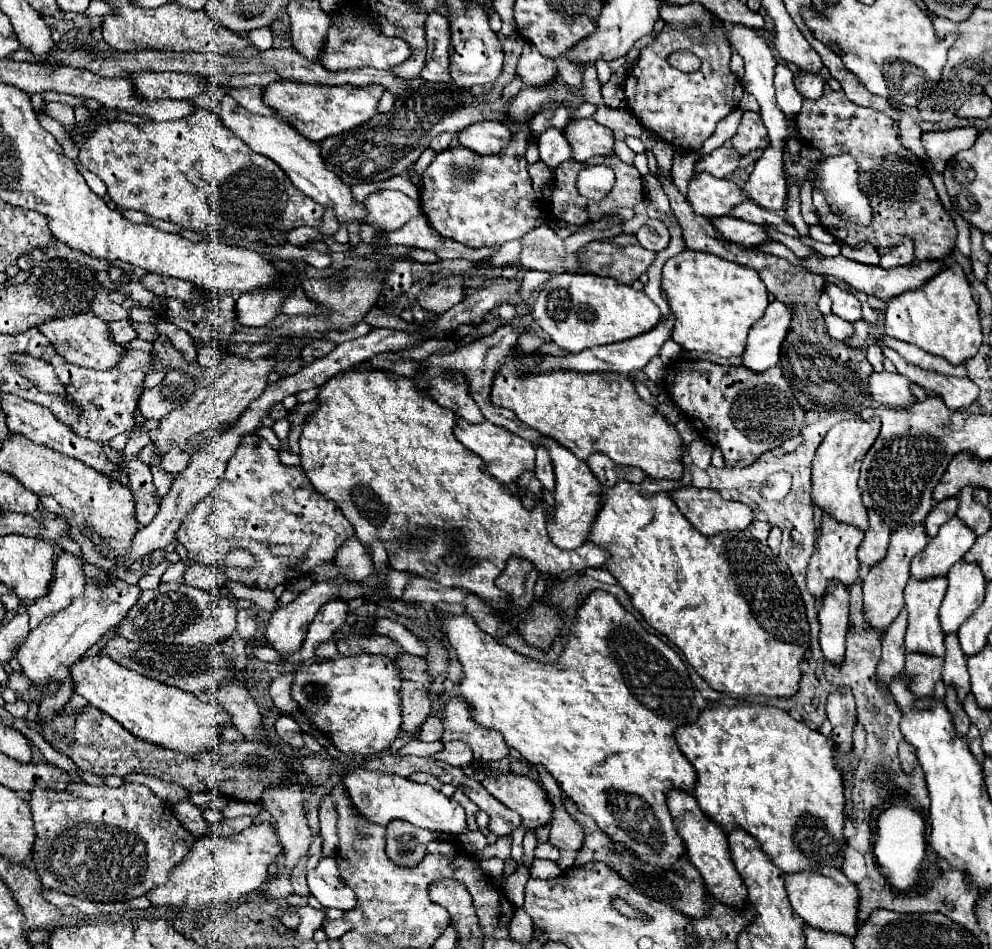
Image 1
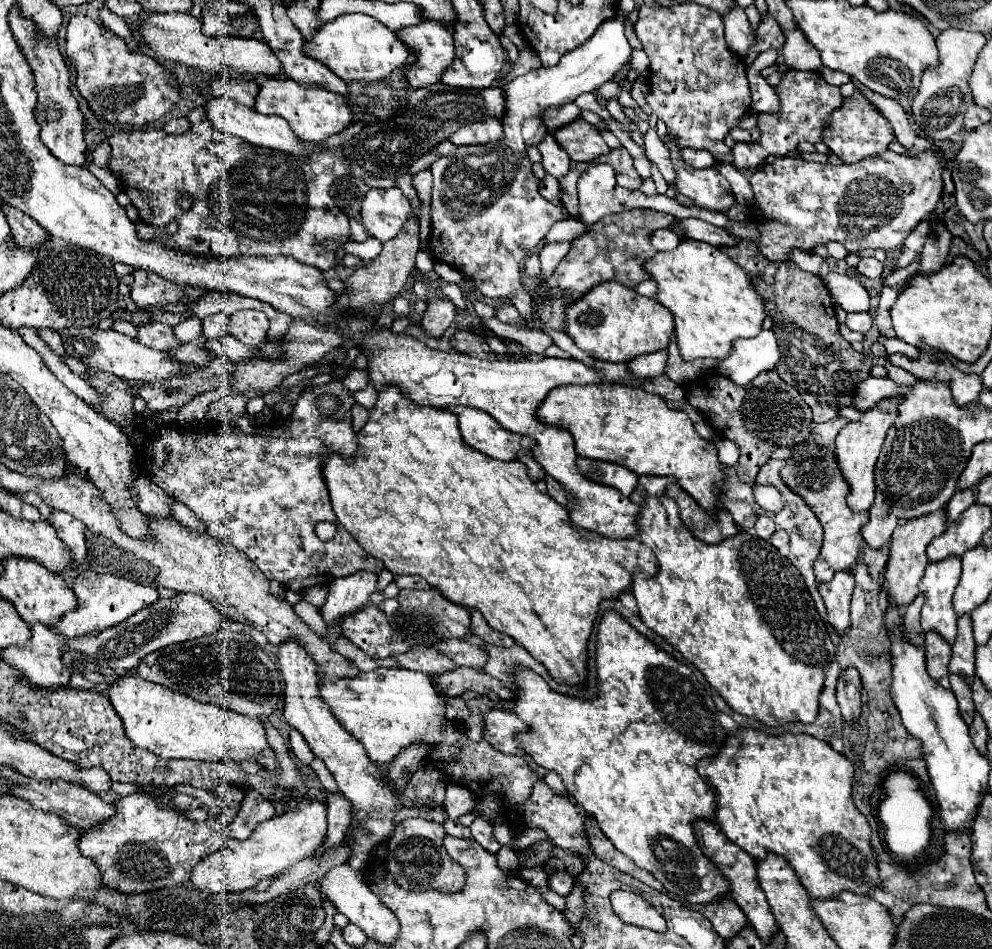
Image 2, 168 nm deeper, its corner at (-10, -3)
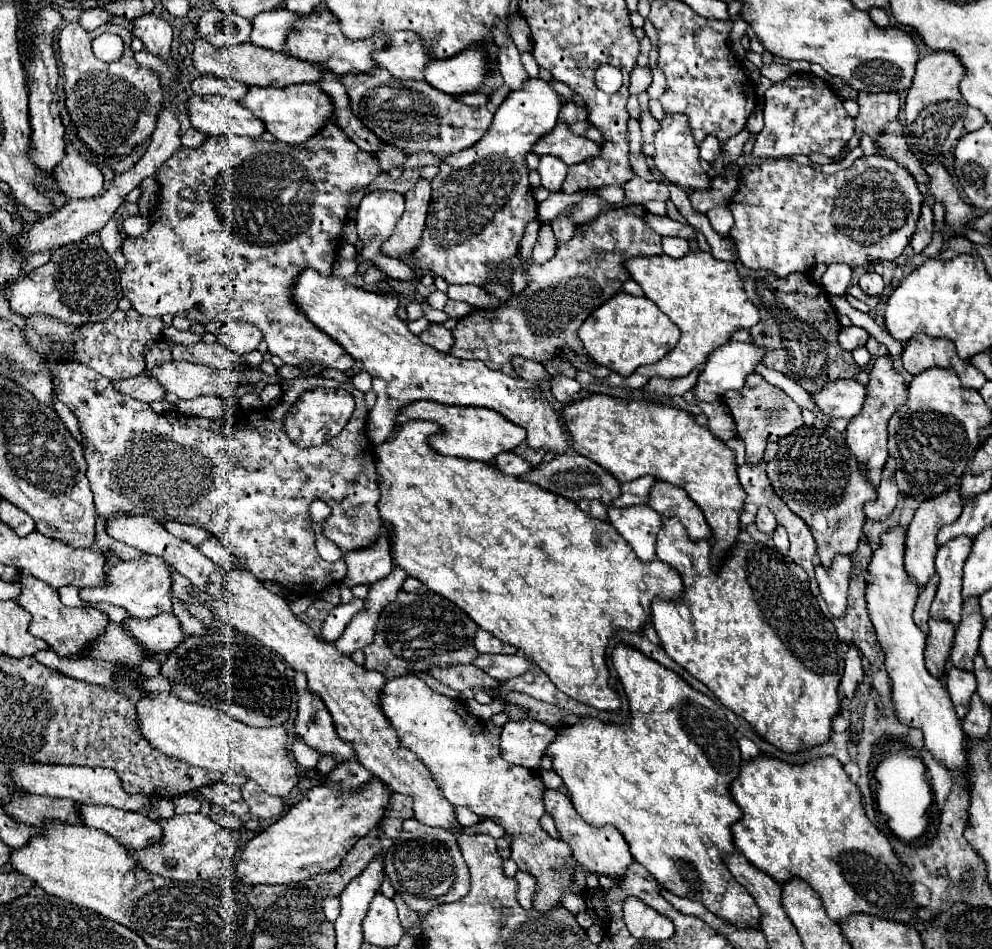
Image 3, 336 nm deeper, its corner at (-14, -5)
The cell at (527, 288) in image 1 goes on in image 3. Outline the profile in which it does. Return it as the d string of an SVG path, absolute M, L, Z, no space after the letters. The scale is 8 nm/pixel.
M630 120L628 122L630 134L628 134L628 142L630 142L630 152L642 152L642 132L640 132L640 122L638 120Z

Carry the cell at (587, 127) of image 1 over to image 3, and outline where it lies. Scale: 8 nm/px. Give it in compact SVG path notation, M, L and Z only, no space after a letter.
M558 122L552 132L548 132L538 144L534 144L532 152L536 154L552 154L564 160L568 166L580 164L580 160L588 160L588 156L596 156L600 152L600 144L592 142L590 138L578 136L570 130L568 124Z

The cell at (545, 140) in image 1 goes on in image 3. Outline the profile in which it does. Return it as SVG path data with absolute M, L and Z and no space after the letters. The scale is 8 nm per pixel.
M542 156L538 172L542 178L542 186L548 188L550 192L558 192L566 178L568 166L562 160L556 160L556 156Z

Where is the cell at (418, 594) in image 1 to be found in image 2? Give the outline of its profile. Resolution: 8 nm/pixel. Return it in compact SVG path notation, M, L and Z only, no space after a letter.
M394 576L398 588L412 588L412 590L430 590L430 584L420 576Z

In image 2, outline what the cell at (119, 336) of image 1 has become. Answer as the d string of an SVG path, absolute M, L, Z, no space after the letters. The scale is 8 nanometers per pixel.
M152 322L148 326L140 326L138 328L138 342L142 342L144 346L148 348L154 348L154 350L164 350L164 352L170 352L170 350L176 350L182 342L174 336L172 328L166 326L166 324L160 324L160 322Z

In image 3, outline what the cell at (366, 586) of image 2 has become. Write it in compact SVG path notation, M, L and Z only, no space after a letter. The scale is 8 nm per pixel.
M382 532L380 540L372 548L348 552L346 564L348 564L348 576L338 584L340 588L342 586L354 588L358 584L370 586L370 584L382 580L384 576L388 576L388 572L392 572L394 564L392 564L392 558L390 558L386 534Z

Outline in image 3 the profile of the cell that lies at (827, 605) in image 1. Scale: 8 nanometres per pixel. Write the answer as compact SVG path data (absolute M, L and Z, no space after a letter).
M836 556L832 566L826 570L820 564L816 566L816 580L822 592L822 598L828 604L828 610L834 618L844 616L848 606L848 584L852 574L852 562L848 556Z

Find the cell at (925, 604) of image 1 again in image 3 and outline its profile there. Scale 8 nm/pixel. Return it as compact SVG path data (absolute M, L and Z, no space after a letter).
M956 538L938 548L936 554L936 574L940 576L940 584L936 590L936 598L930 608L930 618L946 620L954 628L960 624L962 612L962 568L970 554L972 540L970 538Z

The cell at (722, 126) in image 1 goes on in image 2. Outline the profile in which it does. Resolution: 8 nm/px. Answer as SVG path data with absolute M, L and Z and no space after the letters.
M668 132L668 150L676 172L676 190L708 210L728 210L734 204L728 180L716 174L716 168L692 168L682 160L682 150L674 136Z

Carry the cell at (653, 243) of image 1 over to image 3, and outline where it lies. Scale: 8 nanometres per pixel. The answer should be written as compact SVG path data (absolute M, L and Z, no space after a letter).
M668 236L662 238L662 248L664 248L664 254L668 254L672 258L682 258L690 250L688 240L684 240L684 238L668 238Z

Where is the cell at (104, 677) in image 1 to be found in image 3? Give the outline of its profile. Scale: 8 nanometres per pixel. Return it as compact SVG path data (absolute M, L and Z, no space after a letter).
M150 692L148 696L142 696L134 706L138 732L166 756L174 756L192 766L222 774L236 770L256 780L264 792L280 798L290 794L298 782L296 764L290 762L288 736L282 726L252 728L240 724L218 708L184 702L170 692Z

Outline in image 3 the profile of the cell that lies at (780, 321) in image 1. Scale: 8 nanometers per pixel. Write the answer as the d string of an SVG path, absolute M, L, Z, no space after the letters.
M734 340L716 348L698 376L698 384L694 386L696 398L714 402L728 390L740 390L746 376L756 372L756 366L762 362L764 352L766 348L760 348L754 342Z

